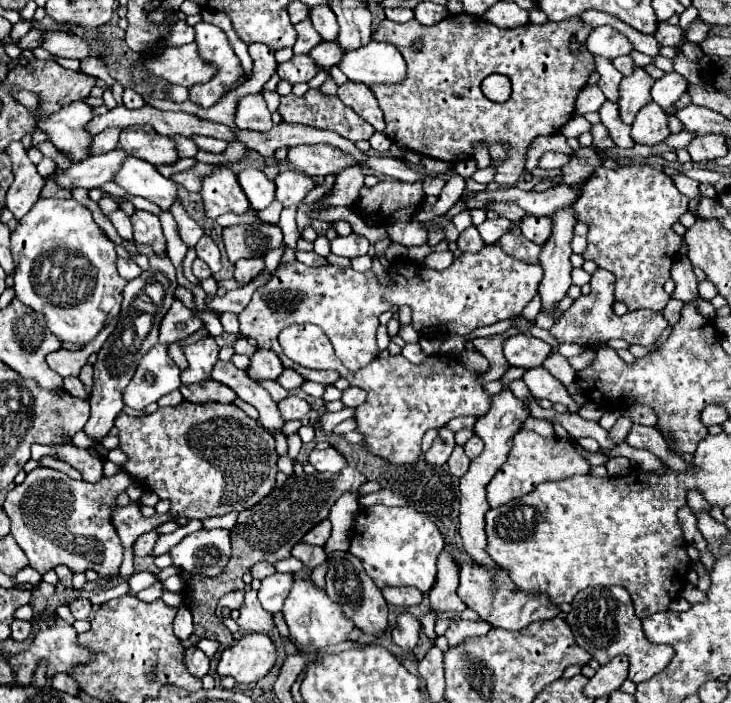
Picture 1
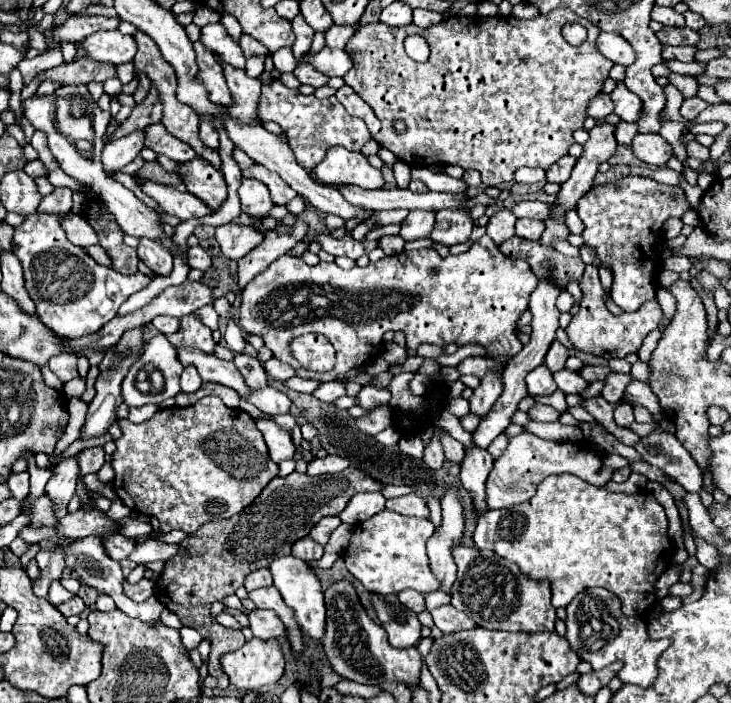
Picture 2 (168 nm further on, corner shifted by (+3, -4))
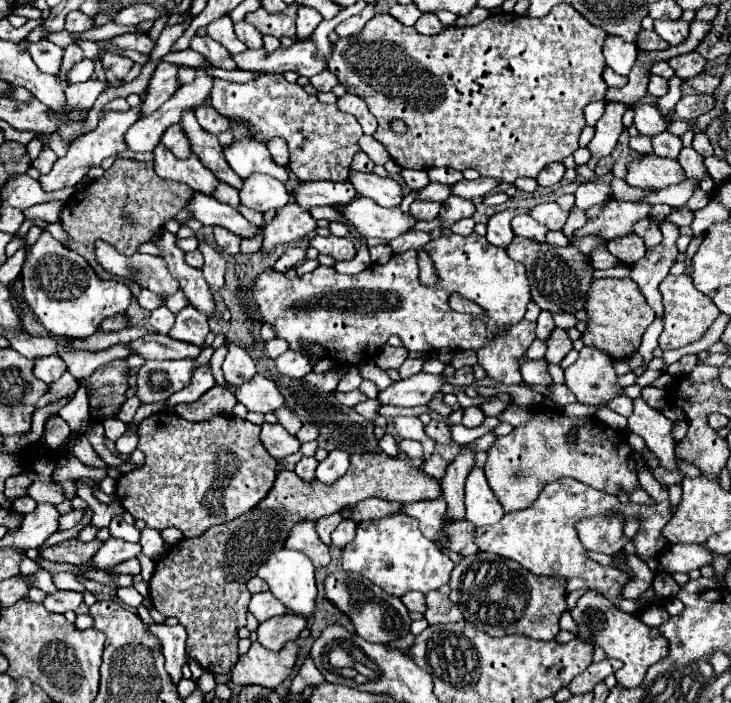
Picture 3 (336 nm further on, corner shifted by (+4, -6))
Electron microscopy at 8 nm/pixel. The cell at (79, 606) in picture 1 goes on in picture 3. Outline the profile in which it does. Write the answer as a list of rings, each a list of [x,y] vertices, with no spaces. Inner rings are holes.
[[[54,592],[54,594],[46,594],[42,604],[50,612],[64,614],[68,610],[76,610],[82,604],[82,594],[80,592]]]

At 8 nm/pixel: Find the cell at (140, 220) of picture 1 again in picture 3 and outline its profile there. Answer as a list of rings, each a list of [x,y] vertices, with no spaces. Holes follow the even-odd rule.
[[[96,240],[94,256],[108,274],[134,280],[140,284],[140,288],[146,288],[158,296],[170,296],[178,290],[178,280],[172,278],[168,266],[158,256],[140,252],[134,256],[124,256],[104,240]]]

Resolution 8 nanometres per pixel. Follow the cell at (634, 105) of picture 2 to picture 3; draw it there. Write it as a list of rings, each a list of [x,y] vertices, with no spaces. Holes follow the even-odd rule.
[[[642,104],[642,106],[634,108],[634,126],[640,134],[652,138],[652,136],[658,136],[660,132],[664,132],[668,128],[668,122],[662,118],[658,108],[654,108],[650,104]]]

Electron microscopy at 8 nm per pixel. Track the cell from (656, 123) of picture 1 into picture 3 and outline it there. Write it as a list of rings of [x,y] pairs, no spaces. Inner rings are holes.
[[[648,154],[642,156],[640,162],[632,162],[626,176],[628,186],[642,190],[662,190],[670,184],[680,184],[684,180],[684,170],[676,160],[660,158],[656,154]]]

